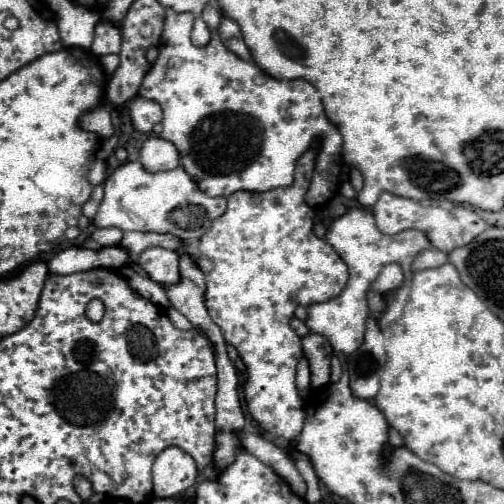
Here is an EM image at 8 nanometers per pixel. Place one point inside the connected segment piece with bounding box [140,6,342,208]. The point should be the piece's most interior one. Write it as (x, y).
(237, 128)

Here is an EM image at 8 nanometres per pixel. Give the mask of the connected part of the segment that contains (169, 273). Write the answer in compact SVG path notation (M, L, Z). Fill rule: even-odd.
M150 248L138 256L138 264L158 284L170 286L180 282L178 252L172 252L166 248Z

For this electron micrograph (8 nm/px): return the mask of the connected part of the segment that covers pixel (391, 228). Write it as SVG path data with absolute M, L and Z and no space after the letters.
M384 192L378 198L378 202L372 206L372 214L374 214L376 226L378 226L378 230L382 234L398 234L402 230L416 228L416 230L422 230L430 238L434 248L438 248L438 250L442 250L446 254L452 252L454 248L470 244L488 226L482 220L482 216L476 210L472 210L472 208L454 206L452 210L446 210L442 206L420 206L420 202L416 202L416 200L394 196L390 192Z

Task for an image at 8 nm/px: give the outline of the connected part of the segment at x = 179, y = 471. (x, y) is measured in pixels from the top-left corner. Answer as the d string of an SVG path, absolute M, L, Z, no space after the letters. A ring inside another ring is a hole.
M170 446L158 454L154 460L154 496L156 498L172 498L188 490L196 484L198 470L194 466L194 458L178 446Z

